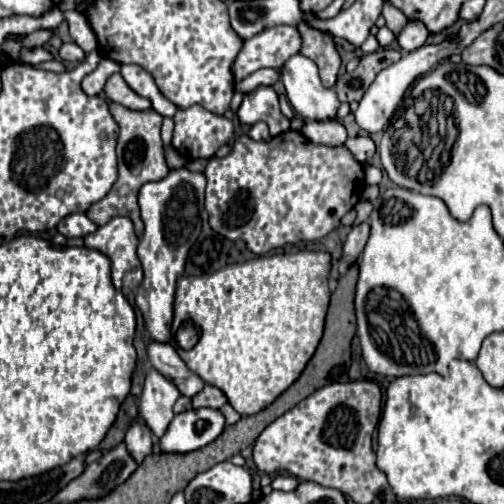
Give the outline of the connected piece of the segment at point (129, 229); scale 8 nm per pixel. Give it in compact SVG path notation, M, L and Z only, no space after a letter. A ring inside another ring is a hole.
M113 217L85 237L85 247L97 249L111 259L111 279L117 289L135 289L143 281L141 261L135 253L137 243L133 223L127 217Z

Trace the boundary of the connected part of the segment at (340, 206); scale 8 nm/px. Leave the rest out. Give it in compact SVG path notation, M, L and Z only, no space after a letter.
M299 131L281 133L271 143L241 135L227 157L209 159L205 177L211 229L231 241L245 241L255 255L285 243L323 239L341 225L341 217L355 207L365 185L361 163L343 145L317 145Z

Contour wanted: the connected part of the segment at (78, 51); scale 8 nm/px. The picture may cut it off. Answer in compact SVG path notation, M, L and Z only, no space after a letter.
M63 43L61 49L59 49L59 57L63 61L71 61L71 63L85 61L85 51L79 45L75 45L75 43Z

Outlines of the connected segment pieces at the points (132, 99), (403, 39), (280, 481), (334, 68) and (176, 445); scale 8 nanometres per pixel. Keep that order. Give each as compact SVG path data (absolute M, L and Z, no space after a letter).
M115 73L109 77L109 81L105 83L105 95L113 101L113 103L119 103L119 105L125 105L129 109L137 109L137 111L145 111L145 109L153 109L151 107L151 101L145 99L145 97L139 97L127 83L125 79Z
M407 23L407 27L397 37L397 41L403 53L415 51L427 43L427 29L423 23Z
M277 475L275 479L273 479L273 489L281 489L281 491L293 491L293 489L297 489L297 485L299 485L299 479L295 479L295 477L291 477L291 475Z
M299 25L299 33L303 37L301 55L315 61L319 67L319 75L321 75L323 85L333 87L339 67L341 67L341 57L337 53L337 45L333 41L333 35L313 29L309 25Z
M201 407L175 415L159 445L165 453L189 453L209 445L225 429L225 417L219 409Z

